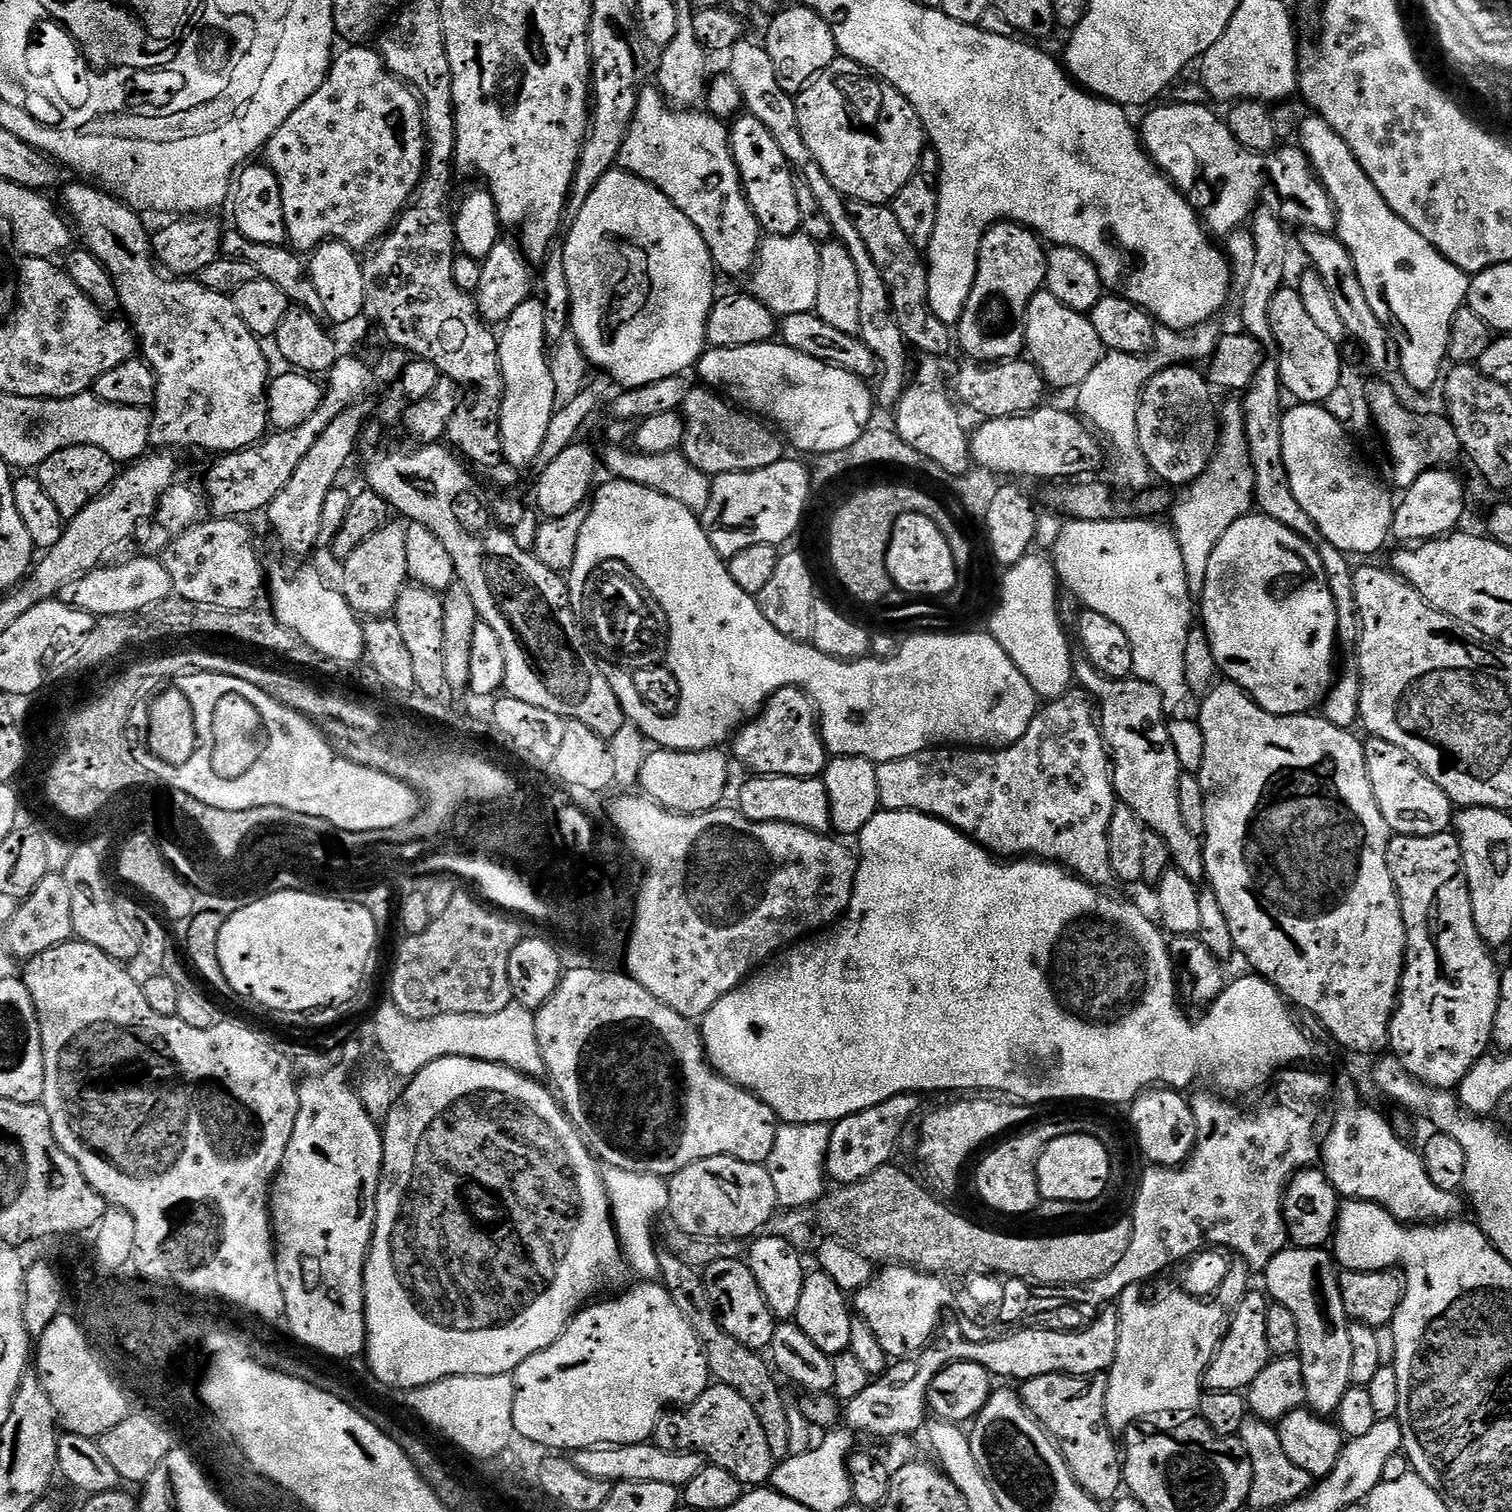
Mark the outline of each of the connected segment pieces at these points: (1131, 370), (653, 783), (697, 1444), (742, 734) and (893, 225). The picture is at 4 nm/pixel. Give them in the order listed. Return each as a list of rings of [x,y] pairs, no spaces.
[[[1216,322],[1200,324],[1197,328],[1188,329],[1187,332],[1157,327],[1153,351],[1142,356],[1105,351],[1098,366],[1094,366],[1094,370],[1086,374],[1080,387],[1075,389],[1076,404],[1080,407],[1079,415],[1103,437],[1106,444],[1108,439],[1107,447],[1110,452],[1112,447],[1112,452],[1116,455],[1116,465],[1113,466],[1112,472],[1122,487],[1144,490],[1150,484],[1148,463],[1138,447],[1138,406],[1140,395],[1144,393],[1144,385],[1164,368],[1173,368],[1176,364],[1192,366],[1197,362],[1207,361],[1216,349],[1221,335],[1222,328],[1219,328]]]
[[[657,747],[644,757],[639,791],[672,812],[694,814],[719,808],[725,803],[724,791],[728,788],[729,757],[722,753],[715,748],[701,752],[671,752],[668,748]]]
[[[713,1383],[685,1408],[688,1408],[685,1412],[669,1411],[657,1424],[654,1442],[659,1448],[668,1452],[698,1452],[709,1465],[730,1470],[730,1474],[745,1486],[764,1486],[771,1481],[774,1461],[770,1446],[766,1446],[766,1433],[754,1415],[754,1409],[738,1390]]]
[[[779,688],[768,703],[732,737],[731,755],[744,768],[749,768],[752,776],[785,776],[786,778],[819,777],[828,767],[830,753],[820,736],[820,726],[812,700],[802,688]]]
[[[852,202],[848,205],[848,213],[852,216],[862,242],[866,242],[866,250],[870,250],[870,258],[874,258],[874,266],[882,270],[882,279],[886,282],[886,290],[889,291],[890,302],[893,303],[894,314],[898,318],[898,326],[901,327],[907,343],[913,349],[916,347],[918,351],[924,352],[920,354],[928,358],[941,358],[940,356],[946,355],[951,348],[954,348],[954,332],[949,325],[942,322],[942,318],[938,318],[938,314],[934,314],[934,310],[930,310],[928,266],[921,249],[916,248],[914,242],[910,242],[910,238],[906,238],[898,218],[894,218],[894,210],[889,205]]]

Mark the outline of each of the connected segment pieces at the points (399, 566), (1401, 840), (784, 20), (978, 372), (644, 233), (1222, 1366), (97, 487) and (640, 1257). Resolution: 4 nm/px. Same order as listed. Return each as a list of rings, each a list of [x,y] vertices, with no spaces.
[[[389,522],[378,534],[370,534],[350,558],[342,562],[344,577],[338,581],[346,602],[361,618],[388,618],[395,613],[398,598],[403,594],[410,577],[406,566],[406,527]]]
[[[1451,831],[1433,836],[1393,835],[1388,842],[1388,869],[1394,878],[1396,893],[1400,895],[1408,935],[1400,994],[1392,1023],[1388,1025],[1390,1052],[1420,1083],[1452,1090],[1466,1078],[1468,1071],[1486,1055],[1492,1044],[1501,969],[1496,968],[1496,960],[1492,957],[1495,955],[1478,934],[1474,922],[1459,836]]]
[[[793,6],[777,11],[768,24],[768,33],[762,37],[764,48],[774,62],[782,90],[799,94],[817,76],[827,73],[828,67],[838,58],[834,34],[830,26],[814,10]]]
[[[1028,358],[1001,360],[999,362],[964,362],[956,376],[954,396],[965,409],[977,412],[984,420],[997,420],[1033,412],[1045,403],[1043,374]]]
[[[613,170],[605,174],[602,182],[598,182],[598,186],[594,186],[590,198],[586,198],[586,206],[582,206],[578,218],[570,221],[569,228],[572,229],[569,230],[568,237],[566,237],[567,232],[563,237],[565,240],[562,240],[562,247],[566,262],[566,282],[570,282],[570,306],[572,307],[570,331],[575,334],[578,346],[584,352],[589,365],[593,369],[601,368],[610,379],[617,380],[620,383],[619,387],[624,390],[650,386],[650,382],[662,382],[662,378],[683,376],[689,370],[695,369],[708,344],[708,319],[712,304],[718,295],[718,289],[716,289],[718,269],[712,262],[712,255],[702,234],[698,234],[698,226],[694,226],[694,222],[690,222],[690,218],[686,218],[686,214],[682,214],[682,210],[678,210],[674,202],[670,202],[670,198],[666,198],[666,194],[662,194],[662,190],[658,190],[650,182],[633,176],[631,172]]]
[[[1249,1291],[1233,1312],[1228,1332],[1222,1337],[1210,1366],[1204,1371],[1204,1388],[1207,1391],[1244,1392],[1273,1359],[1270,1345],[1266,1342],[1266,1310],[1270,1300],[1263,1291],[1260,1292]]]
[[[70,446],[66,450],[58,450],[58,454],[50,454],[46,462],[42,462],[35,468],[34,475],[38,482],[42,482],[42,490],[46,490],[47,496],[54,501],[58,514],[62,514],[62,518],[67,522],[112,487],[118,475],[118,461],[110,458],[106,450],[98,450],[98,446]]]
[[[611,1166],[605,1167],[602,1172],[604,1189],[608,1191],[608,1205],[612,1208],[612,1222],[616,1226],[616,1236],[620,1239],[620,1246],[631,1267],[640,1272],[655,1273],[658,1268],[658,1251],[652,1245],[652,1220],[656,1220],[668,1206],[668,1185],[661,1177],[650,1174],[638,1174],[630,1170],[622,1170]]]

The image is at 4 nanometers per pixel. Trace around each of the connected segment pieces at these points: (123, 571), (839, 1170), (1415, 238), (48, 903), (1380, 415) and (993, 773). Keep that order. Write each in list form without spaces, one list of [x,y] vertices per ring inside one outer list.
[[[137,555],[123,562],[113,562],[104,565],[103,568],[90,570],[84,576],[69,582],[61,589],[58,596],[70,607],[99,618],[140,612],[143,608],[150,608],[153,604],[167,600],[172,595],[170,574],[166,574],[163,559]]]
[[[903,1092],[878,1106],[870,1106],[858,1114],[850,1114],[835,1121],[832,1124],[828,1147],[827,1179],[837,1180],[835,1183],[840,1186],[853,1184],[874,1174],[874,1170],[885,1167],[891,1161],[888,1159],[896,1152],[900,1135],[907,1130],[912,1115],[919,1110],[920,1100],[919,1095]]]
[[[1309,115],[1309,120],[1300,124],[1299,147],[1304,149],[1312,169],[1328,191],[1332,205],[1336,207],[1335,235],[1346,246],[1348,253],[1354,258],[1354,266],[1358,270],[1358,282],[1362,282],[1362,290],[1366,290],[1366,298],[1374,309],[1374,314],[1390,330],[1394,342],[1398,342],[1400,351],[1399,375],[1412,388],[1420,392],[1428,392],[1432,387],[1439,385],[1442,380],[1442,369],[1448,360],[1448,343],[1450,342],[1450,326],[1454,322],[1454,314],[1465,307],[1468,299],[1469,273],[1464,272],[1454,262],[1450,262],[1414,226],[1402,222],[1390,206],[1386,206],[1386,198],[1378,194],[1374,182],[1366,178],[1366,170],[1358,166],[1358,158],[1342,142],[1342,138],[1320,116]]]
[[[56,870],[49,871],[48,876],[42,878],[42,882],[38,882],[38,890],[34,890],[34,894],[19,901],[16,913],[6,929],[6,936],[7,951],[20,962],[26,962],[31,956],[42,954],[42,950],[50,950],[73,939],[72,899],[68,876],[59,876]]]
[[[1373,379],[1368,388],[1368,408],[1372,411],[1372,420],[1380,427],[1384,435],[1384,444],[1392,455],[1392,460],[1398,467],[1404,468],[1417,460],[1421,469],[1442,468],[1455,465],[1456,459],[1461,459],[1458,434],[1454,434],[1454,426],[1447,415],[1427,416],[1424,412],[1411,412],[1400,401],[1400,396],[1391,388],[1391,383],[1383,379]]]
[[[1069,690],[1065,696],[1059,696],[1056,700],[1049,700],[1037,711],[1036,717],[1030,722],[1026,734],[1018,738],[1018,742],[1011,744],[1009,748],[999,750],[969,750],[964,746],[933,746],[927,752],[919,752],[913,756],[907,756],[901,760],[891,760],[885,764],[876,764],[876,777],[878,778],[878,798],[880,808],[886,812],[920,812],[924,816],[935,816],[937,820],[943,820],[951,828],[957,828],[963,836],[973,840],[975,844],[992,853],[996,858],[1035,858],[1059,864],[1069,872],[1085,880],[1087,884],[1108,886],[1113,883],[1112,867],[1110,866],[1110,842],[1108,831],[1110,830],[1110,818],[1114,816],[1114,810],[1118,803],[1116,787],[1112,785],[1110,771],[1110,753],[1108,745],[1104,742],[1104,736],[1100,733],[1098,712],[1093,701],[1083,691]]]

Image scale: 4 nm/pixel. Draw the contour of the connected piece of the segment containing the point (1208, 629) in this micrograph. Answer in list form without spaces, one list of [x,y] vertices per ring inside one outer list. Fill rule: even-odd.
[[[1249,514],[1238,518],[1226,534],[1214,546],[1214,554],[1210,554],[1210,562],[1206,566],[1206,582],[1204,591],[1198,596],[1198,616],[1204,619],[1202,629],[1209,638],[1210,650],[1213,651],[1214,662],[1221,673],[1225,672],[1231,683],[1237,684],[1242,691],[1252,697],[1252,701],[1262,710],[1266,710],[1275,716],[1302,716],[1313,711],[1312,708],[1321,703],[1334,683],[1334,671],[1332,663],[1336,660],[1336,648],[1338,649],[1338,637],[1336,635],[1336,607],[1334,606],[1334,594],[1330,594],[1330,586],[1326,578],[1326,570],[1322,566],[1322,558],[1316,553],[1315,547],[1303,536],[1294,534],[1282,522],[1274,522],[1263,514]]]

